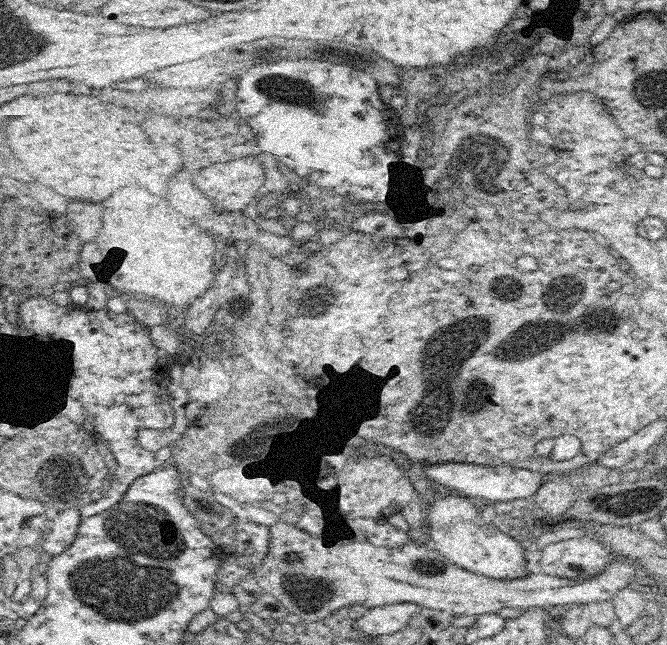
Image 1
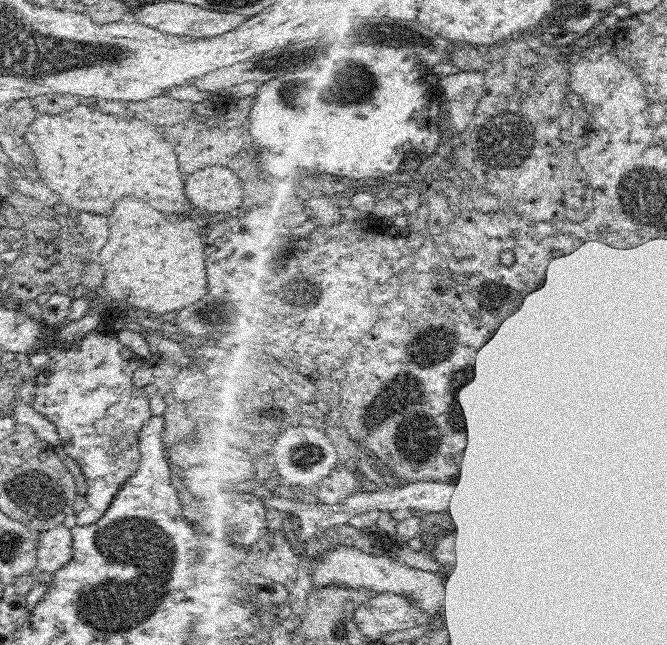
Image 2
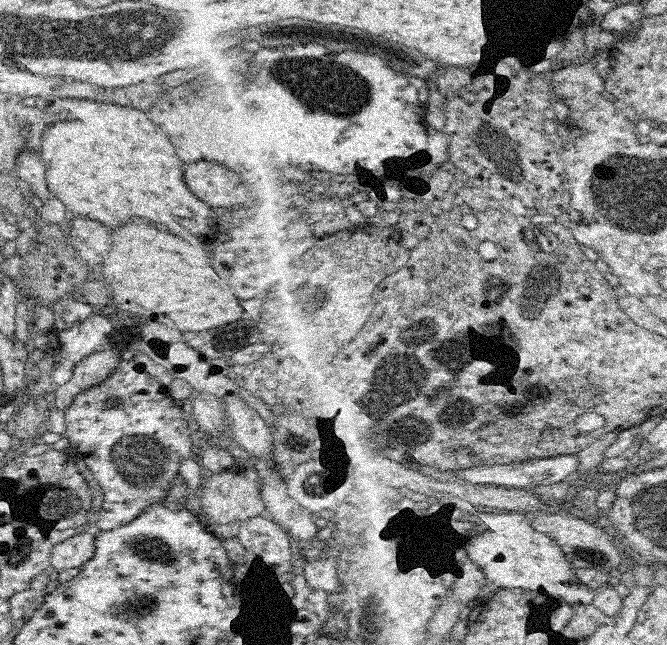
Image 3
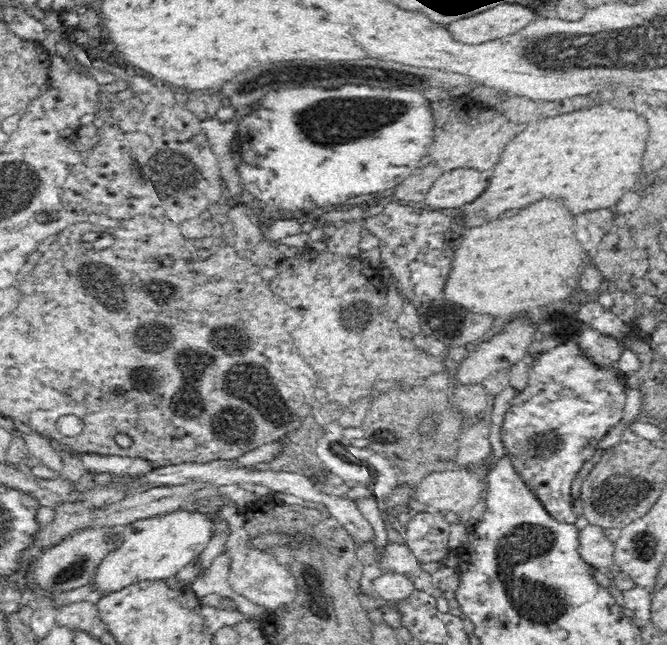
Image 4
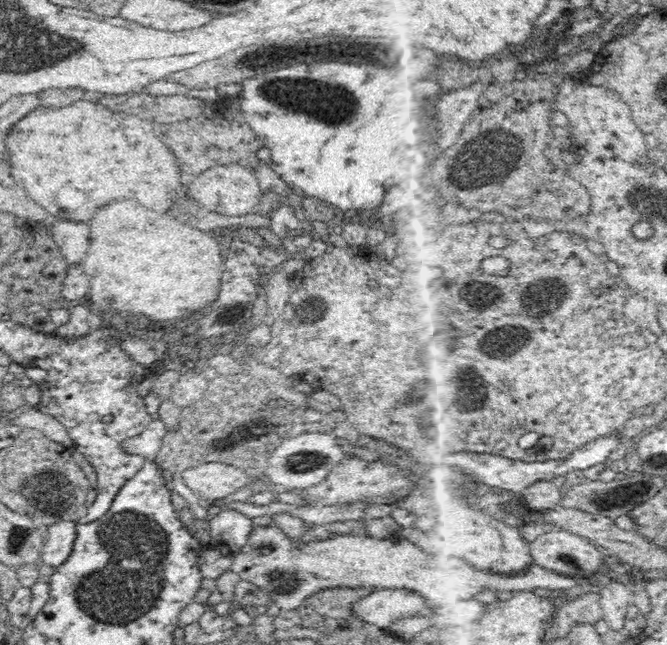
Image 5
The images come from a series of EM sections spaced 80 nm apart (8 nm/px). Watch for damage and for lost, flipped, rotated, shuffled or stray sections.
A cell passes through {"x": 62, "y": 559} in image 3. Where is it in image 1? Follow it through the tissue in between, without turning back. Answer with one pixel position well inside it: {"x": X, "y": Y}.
{"x": 60, "y": 537}

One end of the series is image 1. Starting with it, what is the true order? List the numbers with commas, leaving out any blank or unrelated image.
1, 5, 2, 4, 3

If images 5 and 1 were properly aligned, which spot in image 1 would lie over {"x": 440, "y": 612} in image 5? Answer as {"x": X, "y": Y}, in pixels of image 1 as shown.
{"x": 444, "y": 618}

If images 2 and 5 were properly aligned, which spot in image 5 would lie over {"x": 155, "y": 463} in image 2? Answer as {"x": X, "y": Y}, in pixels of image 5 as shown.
{"x": 156, "y": 465}

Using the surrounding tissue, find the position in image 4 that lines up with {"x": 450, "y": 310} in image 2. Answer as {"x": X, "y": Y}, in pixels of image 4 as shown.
{"x": 215, "y": 306}

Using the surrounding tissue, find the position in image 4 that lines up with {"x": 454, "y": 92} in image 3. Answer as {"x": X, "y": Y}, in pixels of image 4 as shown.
{"x": 199, "y": 122}

